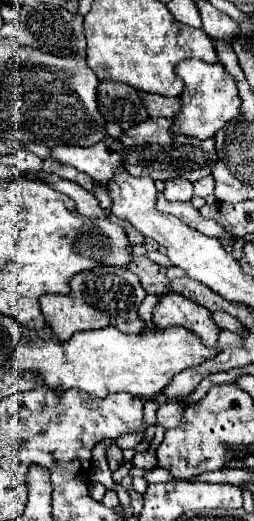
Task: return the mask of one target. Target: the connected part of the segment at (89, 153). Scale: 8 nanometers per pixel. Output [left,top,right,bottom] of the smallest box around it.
[50,137,122,183]

